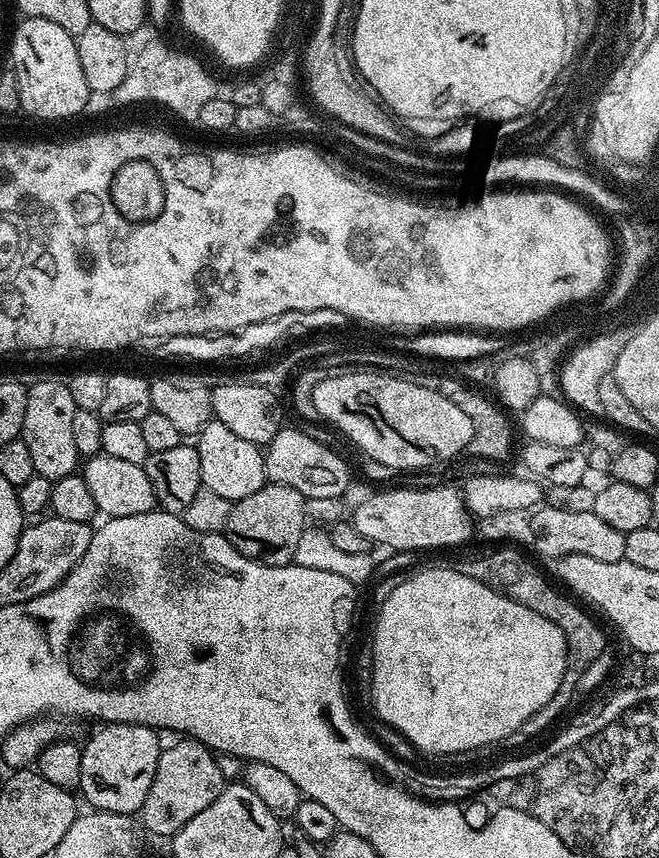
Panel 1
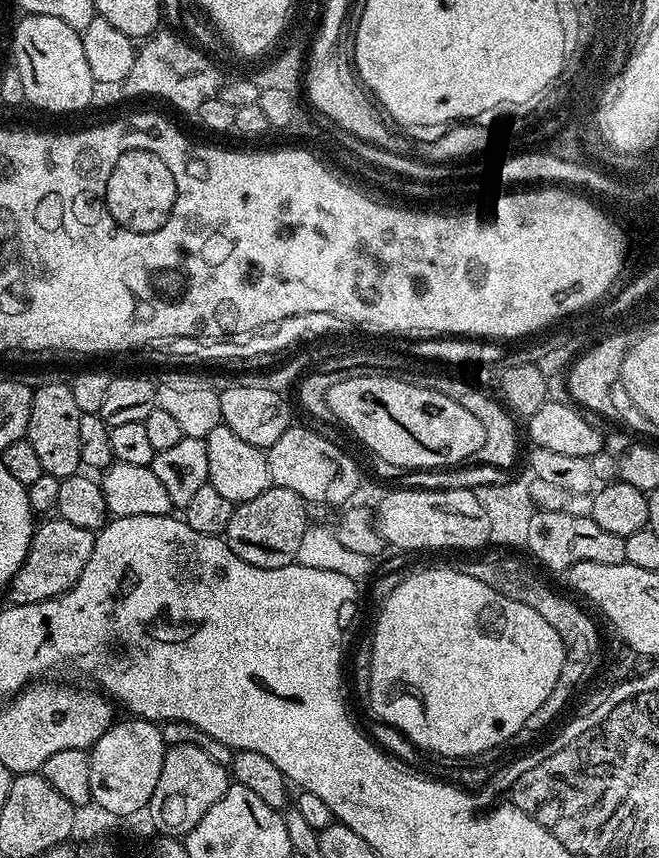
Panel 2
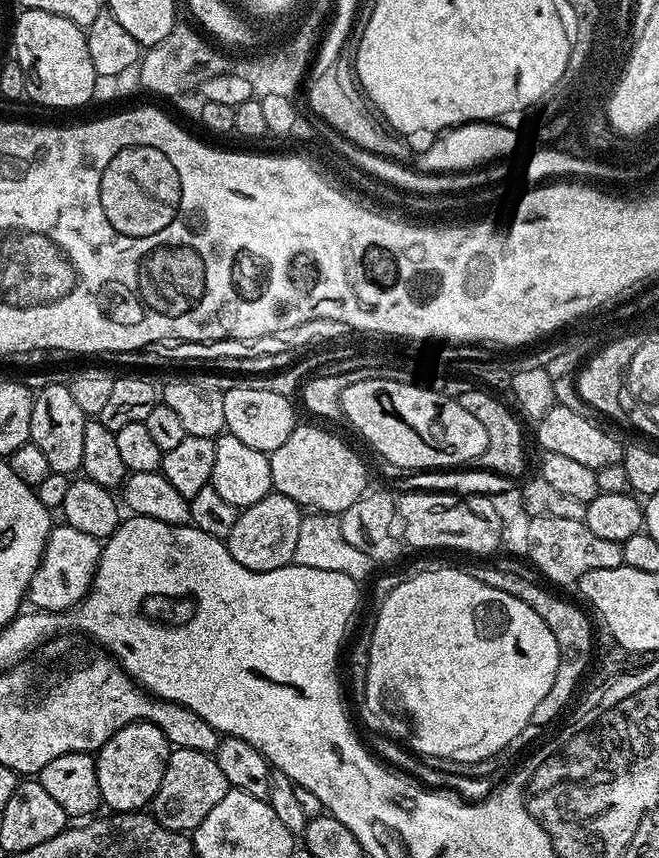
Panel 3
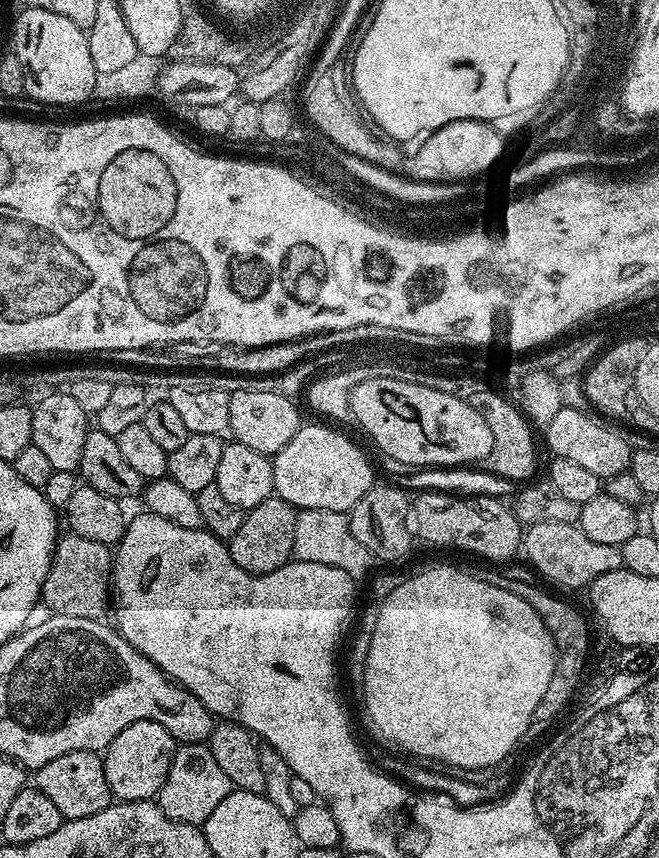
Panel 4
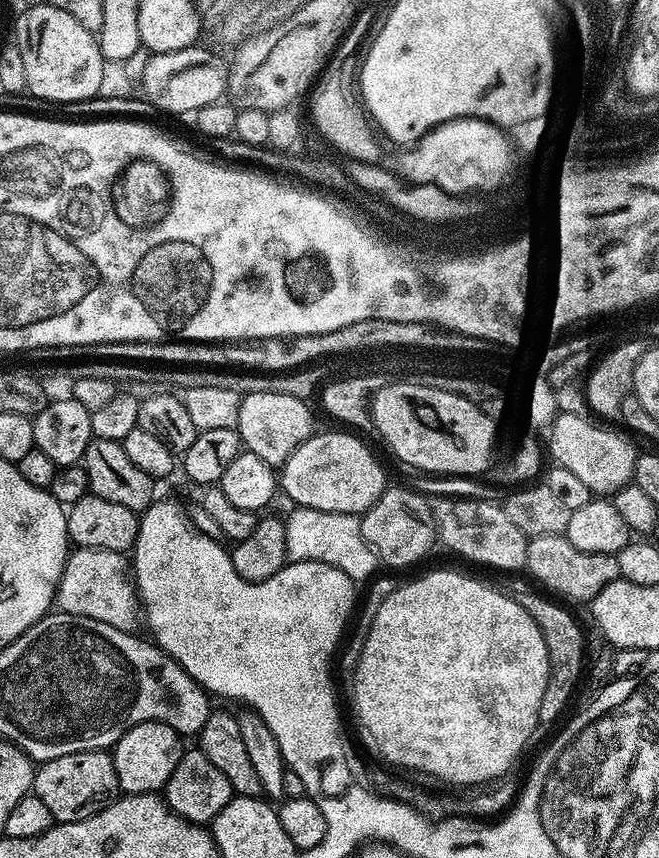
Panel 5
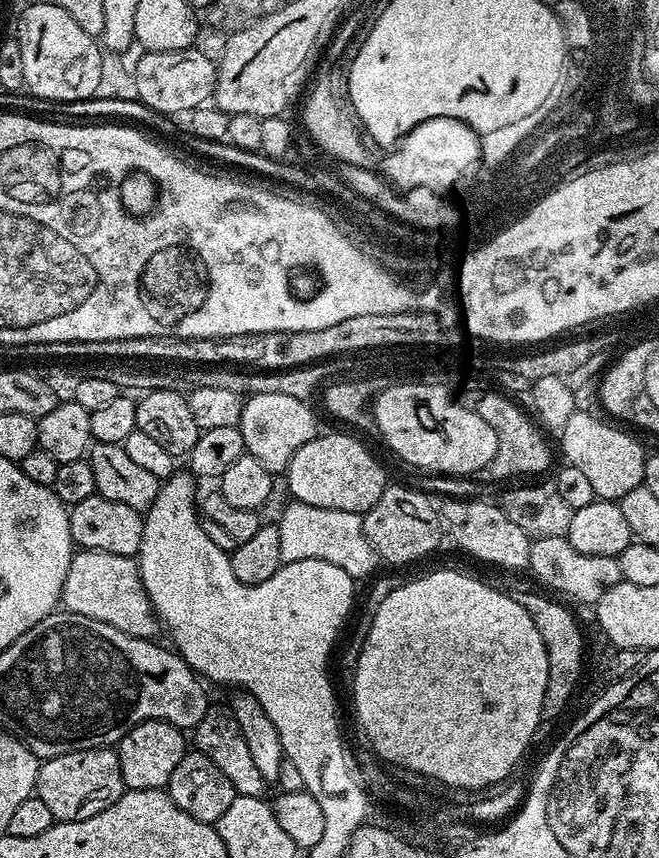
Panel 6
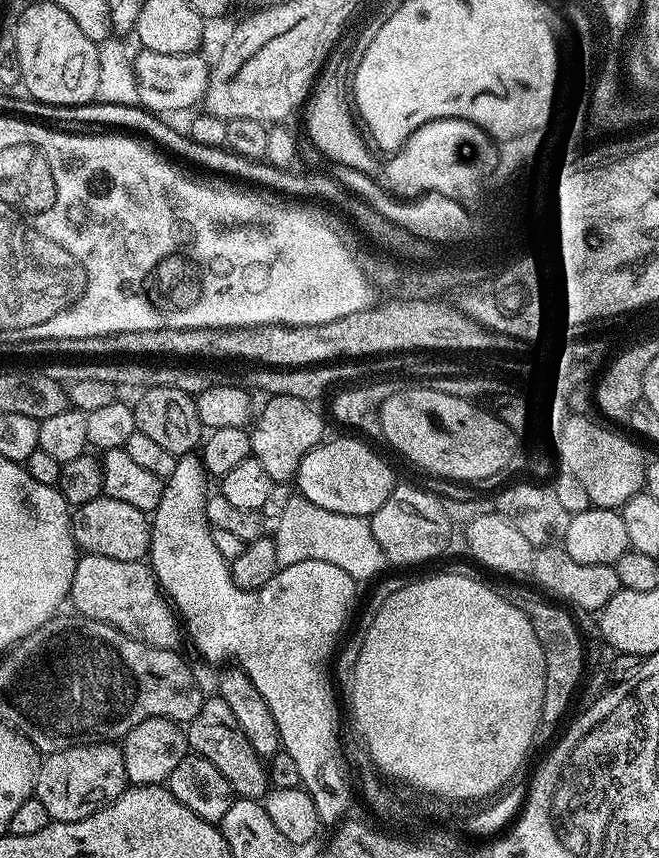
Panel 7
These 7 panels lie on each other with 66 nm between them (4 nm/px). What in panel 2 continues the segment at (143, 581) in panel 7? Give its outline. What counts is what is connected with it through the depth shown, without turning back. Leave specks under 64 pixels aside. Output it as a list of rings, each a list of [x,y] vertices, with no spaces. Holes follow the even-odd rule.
[[[59,518],[48,520],[37,527],[32,534],[32,545],[10,585],[12,604],[37,604],[69,592],[78,582],[82,570],[86,570],[86,562],[90,562],[90,554],[94,550],[96,537],[90,530],[82,530],[82,526],[73,526],[71,522]]]

